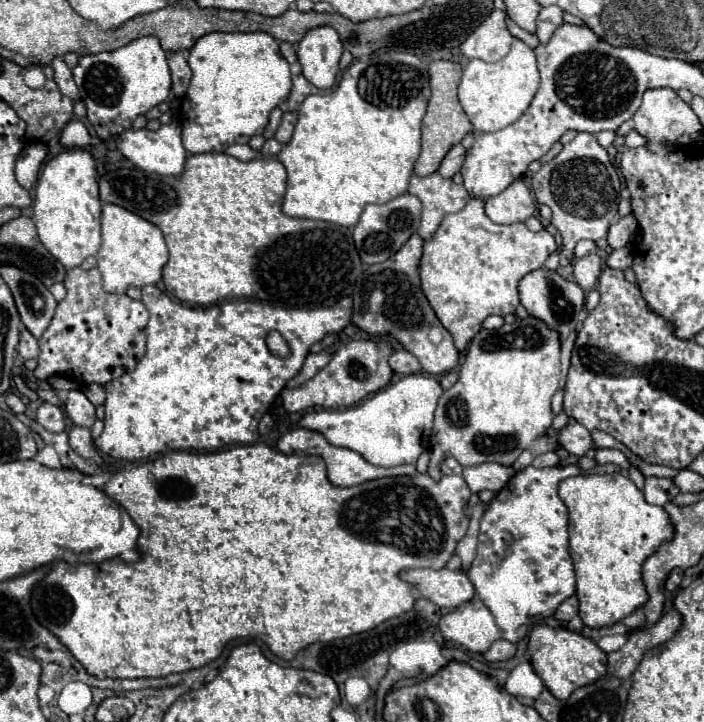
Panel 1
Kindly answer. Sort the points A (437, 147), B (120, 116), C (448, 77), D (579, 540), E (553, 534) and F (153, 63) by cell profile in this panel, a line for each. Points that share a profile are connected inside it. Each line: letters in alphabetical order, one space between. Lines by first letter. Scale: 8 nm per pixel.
A C
B F
D
E

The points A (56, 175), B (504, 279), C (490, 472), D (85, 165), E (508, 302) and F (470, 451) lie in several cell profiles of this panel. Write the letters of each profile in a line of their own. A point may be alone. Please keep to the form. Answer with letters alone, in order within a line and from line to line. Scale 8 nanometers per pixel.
A D
B E
C
F

